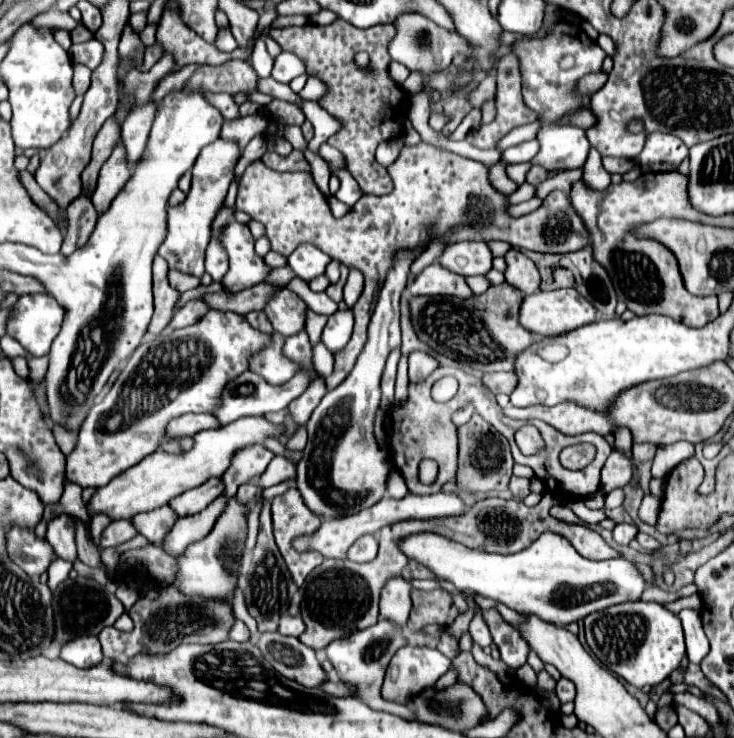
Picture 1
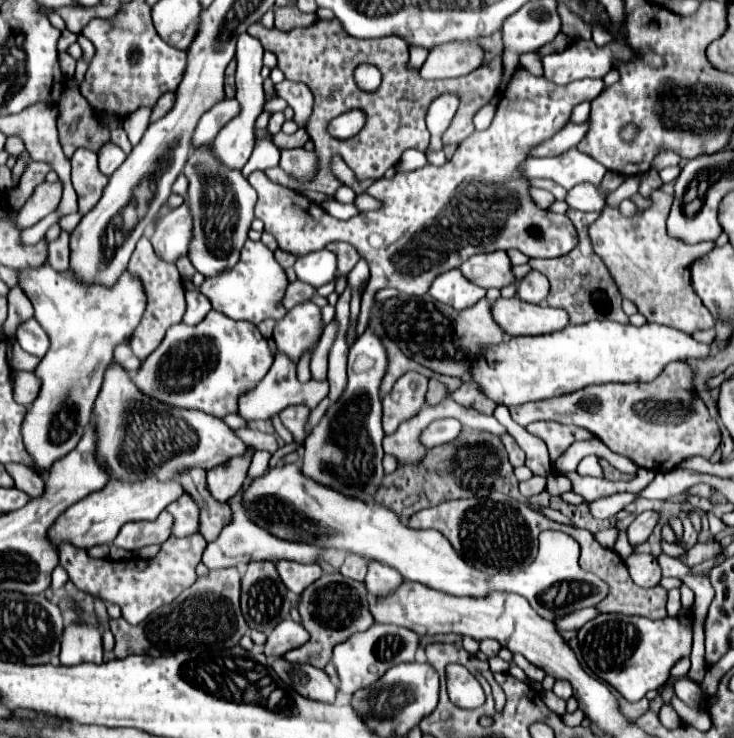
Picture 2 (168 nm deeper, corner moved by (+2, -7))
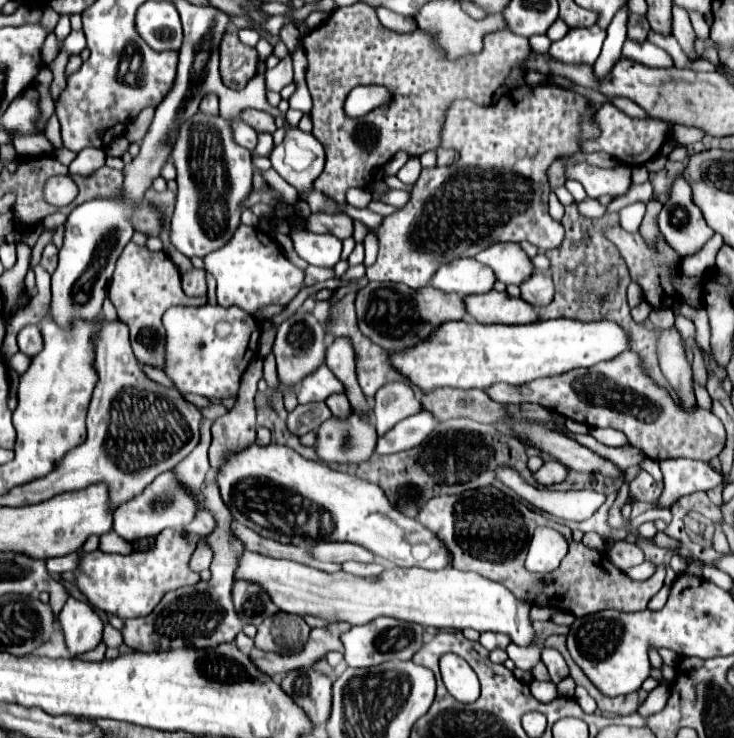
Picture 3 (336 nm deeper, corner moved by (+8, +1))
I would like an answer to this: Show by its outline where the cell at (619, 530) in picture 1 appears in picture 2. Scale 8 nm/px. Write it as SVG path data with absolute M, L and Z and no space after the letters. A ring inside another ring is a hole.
M643 511L627 529L627 537L631 545L639 545L643 541L647 541L647 537L651 535L651 531L655 529L659 521L659 513L657 511Z

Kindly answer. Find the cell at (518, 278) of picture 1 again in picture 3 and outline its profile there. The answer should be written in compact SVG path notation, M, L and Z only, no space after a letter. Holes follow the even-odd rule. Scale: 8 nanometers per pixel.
M533 273L525 283L519 285L521 289L521 297L531 303L533 307L543 307L547 303L551 303L553 299L553 283L549 285L549 277L541 275L541 273Z

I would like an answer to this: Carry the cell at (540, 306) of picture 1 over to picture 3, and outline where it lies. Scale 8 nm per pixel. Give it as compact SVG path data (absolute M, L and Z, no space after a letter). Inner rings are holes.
M493 289L481 295L467 295L465 307L477 323L525 325L539 319L535 307L525 303L521 297L509 297L507 293L499 293Z

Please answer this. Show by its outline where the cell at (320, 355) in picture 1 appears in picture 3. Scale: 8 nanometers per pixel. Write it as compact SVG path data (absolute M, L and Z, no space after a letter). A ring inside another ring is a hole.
M323 401L309 403L309 405L297 405L287 417L287 429L299 437L299 435L319 429L319 425L327 421L329 417L331 417L331 411Z

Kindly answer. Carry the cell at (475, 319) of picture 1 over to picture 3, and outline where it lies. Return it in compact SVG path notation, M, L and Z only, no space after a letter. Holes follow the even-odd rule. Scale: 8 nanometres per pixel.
M367 283L363 289L359 289L355 307L359 315L361 333L389 353L405 351L427 341L433 335L433 331L447 321L469 319L461 295L445 295L433 289L431 285L411 289L401 283Z

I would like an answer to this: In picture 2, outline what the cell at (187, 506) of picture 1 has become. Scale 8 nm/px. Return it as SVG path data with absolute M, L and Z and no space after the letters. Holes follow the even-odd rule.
M247 447L243 455L237 455L235 459L229 459L225 465L217 465L207 471L207 485L215 499L229 501L233 495L239 493L239 489L245 483L253 453L255 449Z

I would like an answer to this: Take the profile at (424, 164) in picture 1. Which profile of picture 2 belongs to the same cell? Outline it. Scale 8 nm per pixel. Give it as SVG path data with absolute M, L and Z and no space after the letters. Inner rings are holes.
M521 71L515 83L509 83L507 91L503 93L493 123L487 131L473 131L455 151L453 159L443 167L425 165L423 169L397 173L393 179L379 179L375 181L367 193L383 201L379 211L361 213L349 221L339 221L327 215L317 203L311 203L301 193L295 193L279 183L273 183L263 171L253 171L249 175L251 187L257 191L259 199L255 205L255 217L265 223L265 231L269 231L283 251L291 251L297 257L319 251L331 241L347 241L353 243L361 257L367 259L371 267L371 293L363 293L361 297L361 315L357 323L357 333L361 335L369 321L369 311L375 303L375 293L383 287L399 289L407 295L423 295L429 291L433 279L445 271L459 267L471 255L477 253L491 253L497 249L519 249L529 257L561 257L567 255L577 245L577 231L567 215L559 215L547 209L541 209L533 203L529 195L529 181L519 173L521 163L529 157L531 149L547 139L551 139L557 131L561 131L571 117L575 105L583 103L585 99L595 99L599 91L605 87L602 79L582 79L569 85L555 85L551 81L543 83L543 77L533 77L529 71Z

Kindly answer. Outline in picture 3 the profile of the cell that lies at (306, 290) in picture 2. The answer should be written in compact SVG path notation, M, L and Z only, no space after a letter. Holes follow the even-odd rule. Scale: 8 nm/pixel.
M307 267L305 269L305 287L313 287L315 283L327 281L333 277L333 269L323 269L323 267Z

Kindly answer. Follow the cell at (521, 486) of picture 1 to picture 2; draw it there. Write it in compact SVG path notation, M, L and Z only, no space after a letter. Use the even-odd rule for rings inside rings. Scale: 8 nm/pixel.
M539 475L531 477L529 481L523 481L523 483L519 483L519 491L521 491L525 497L537 495L537 493L541 493L543 489L545 489L545 479L543 479L543 477L539 477Z

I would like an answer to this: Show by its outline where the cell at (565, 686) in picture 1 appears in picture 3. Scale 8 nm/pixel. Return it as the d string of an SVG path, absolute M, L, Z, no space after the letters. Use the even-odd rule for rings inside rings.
M545 647L545 649L541 651L541 659L543 659L543 663L547 665L547 671L549 671L551 683L555 683L555 685L557 685L557 683L559 683L559 681L563 681L565 677L569 677L569 669L567 669L565 659L561 657L561 653L559 653L559 651Z

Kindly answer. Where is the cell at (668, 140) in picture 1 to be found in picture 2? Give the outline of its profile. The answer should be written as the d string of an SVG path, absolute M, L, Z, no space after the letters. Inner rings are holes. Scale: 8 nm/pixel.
M661 151L661 153L655 157L653 167L655 167L657 171L661 171L661 169L665 169L665 167L669 167L669 165L679 165L679 163L681 163L681 157L679 157L679 155L675 155L673 151Z

